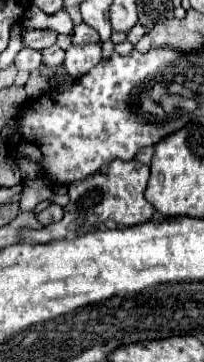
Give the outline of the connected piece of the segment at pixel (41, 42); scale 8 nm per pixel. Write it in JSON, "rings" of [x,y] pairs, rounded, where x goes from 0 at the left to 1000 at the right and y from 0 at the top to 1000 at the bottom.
{"rings":[[[142,83],[113,105],[113,127],[211,138],[211,133],[260,127],[270,110],[279,110],[279,94],[260,83]]]}

